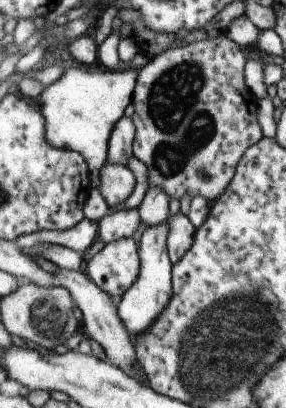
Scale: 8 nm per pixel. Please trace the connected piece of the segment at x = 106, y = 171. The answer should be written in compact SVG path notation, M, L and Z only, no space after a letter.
M106 161L98 173L99 180L96 189L105 199L108 207L121 204L134 189L135 177L125 165Z

